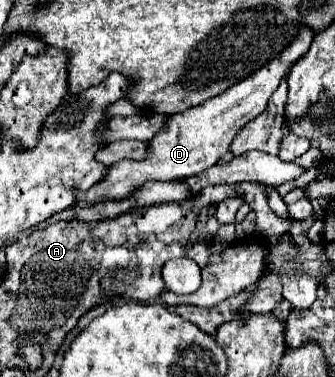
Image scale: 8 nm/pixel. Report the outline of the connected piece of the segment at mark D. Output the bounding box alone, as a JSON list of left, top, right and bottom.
[76,27,314,201]

